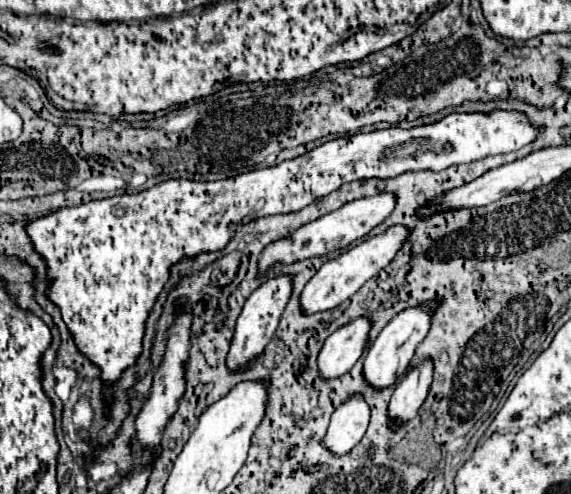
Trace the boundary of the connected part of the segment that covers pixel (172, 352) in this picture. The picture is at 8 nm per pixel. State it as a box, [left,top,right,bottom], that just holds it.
[135,313,191,451]

